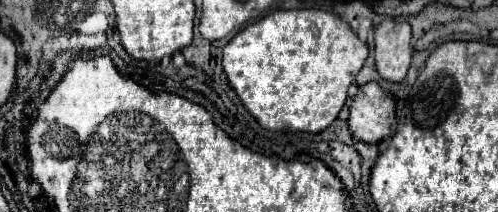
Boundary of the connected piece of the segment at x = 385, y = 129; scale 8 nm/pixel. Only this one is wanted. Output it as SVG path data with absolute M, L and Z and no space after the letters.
M369 81L359 87L359 93L353 97L349 111L351 115L347 125L353 137L363 143L379 143L391 133L391 123L395 121L395 99L387 91L383 91L375 81Z

